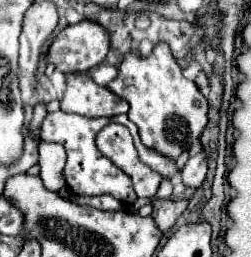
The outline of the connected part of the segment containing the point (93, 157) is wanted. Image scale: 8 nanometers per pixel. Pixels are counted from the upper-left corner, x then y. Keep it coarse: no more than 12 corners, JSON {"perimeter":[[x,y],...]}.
{"perimeter":[[47,114],[41,140],[67,150],[73,194],[111,194],[125,206],[131,178],[105,158],[97,132],[111,120]]}

